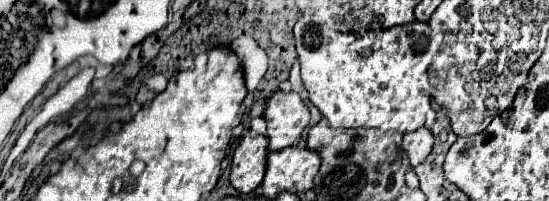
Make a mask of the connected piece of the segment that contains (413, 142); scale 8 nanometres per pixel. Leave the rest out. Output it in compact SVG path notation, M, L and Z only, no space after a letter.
M420 127L414 133L406 133L404 141L402 141L402 149L408 153L410 157L410 165L418 165L426 159L426 155L430 155L434 145L434 133L426 127Z

